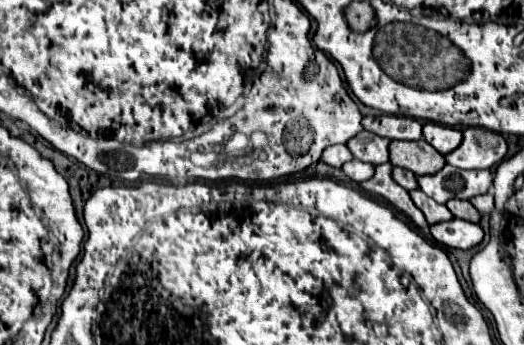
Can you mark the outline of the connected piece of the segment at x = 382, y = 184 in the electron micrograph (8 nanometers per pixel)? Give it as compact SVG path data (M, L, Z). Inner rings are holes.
M383 163L383 165L377 165L375 167L375 175L369 179L369 181L363 181L361 187L369 193L375 193L375 195L381 195L383 199L387 199L393 207L397 207L399 211L403 211L405 215L409 215L413 219L413 223L421 229L421 231L427 231L427 221L425 217L421 215L421 211L415 207L415 203L409 199L409 193L393 179L393 173L391 173L393 165L391 163Z

